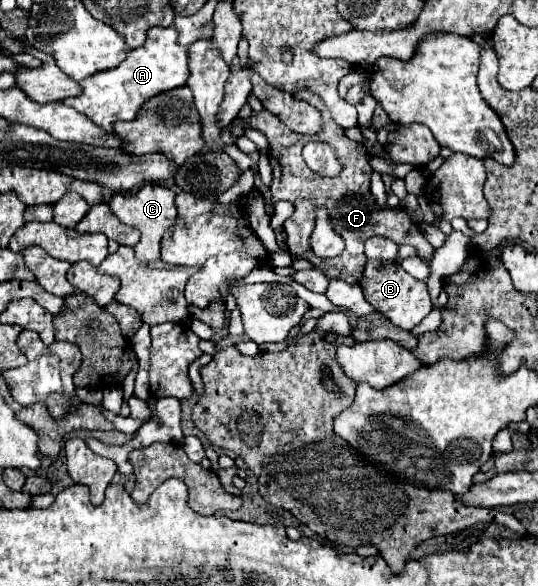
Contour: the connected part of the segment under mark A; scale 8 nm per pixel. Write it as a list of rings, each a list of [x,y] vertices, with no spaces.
[[[173,26],[169,28],[149,28],[147,40],[143,46],[129,50],[127,58],[111,70],[97,72],[85,80],[81,80],[81,96],[65,98],[63,104],[75,108],[77,112],[85,114],[89,120],[93,120],[99,128],[103,128],[107,134],[113,132],[113,122],[117,120],[133,120],[137,116],[137,110],[141,108],[141,102],[147,102],[149,98],[173,90],[177,86],[185,86],[189,78],[187,68],[187,48],[177,44],[177,30]]]

